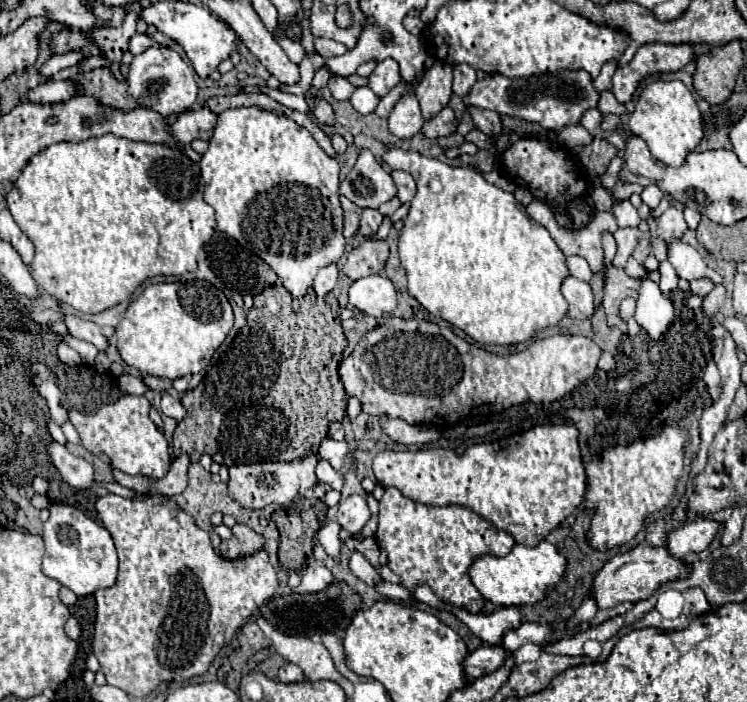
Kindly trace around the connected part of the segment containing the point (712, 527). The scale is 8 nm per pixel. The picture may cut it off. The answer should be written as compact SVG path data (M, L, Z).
M698 518L682 528L674 530L668 534L666 548L670 550L672 556L684 558L692 552L702 552L710 546L710 542L718 536L720 532L720 522L714 518Z

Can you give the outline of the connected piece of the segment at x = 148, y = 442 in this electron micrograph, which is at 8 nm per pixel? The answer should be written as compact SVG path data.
M120 396L112 404L104 404L94 414L82 414L72 410L70 422L78 430L82 438L82 446L90 450L92 454L108 454L110 464L114 470L126 472L126 474L142 474L150 478L162 478L166 476L170 468L170 456L168 456L168 442L164 434L154 426L154 422L148 418L150 402L144 396Z

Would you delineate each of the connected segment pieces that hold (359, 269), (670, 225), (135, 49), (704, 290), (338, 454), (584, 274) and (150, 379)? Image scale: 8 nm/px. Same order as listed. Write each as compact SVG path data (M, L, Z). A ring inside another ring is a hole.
M368 238L364 244L360 244L358 248L354 248L348 254L348 260L346 260L342 272L350 280L358 280L358 278L364 278L370 274L378 274L384 268L389 253L389 245L386 240Z
M670 206L660 218L658 218L658 228L656 228L656 234L666 242L674 242L678 238L682 238L682 234L686 232L686 222L684 222L684 216L682 216L682 210Z
M136 34L136 36L132 36L132 40L130 40L130 52L136 56L136 54L142 54L148 46L160 46L152 36L148 36L148 34Z
M700 278L700 280L694 280L694 282L690 284L690 290L692 290L692 294L704 298L706 294L710 294L710 292L714 290L714 282L708 280L708 278Z
M326 438L326 440L318 446L318 456L324 458L324 460L328 460L336 470L342 468L342 462L344 462L346 454L348 454L346 442L336 442L336 440Z
M580 256L568 258L566 264L568 264L570 274L572 274L574 278L584 280L584 282L590 282L590 280L592 280L592 270L590 270L590 266L588 266L588 262L586 262L584 258L580 258Z
M144 376L142 378L146 386L158 390L158 392L168 392L172 388L172 382L170 380L164 380L164 378L156 378L156 376Z

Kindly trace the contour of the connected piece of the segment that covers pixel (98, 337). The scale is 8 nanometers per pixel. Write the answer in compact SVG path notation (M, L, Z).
M66 316L66 326L68 326L68 330L70 330L70 334L74 338L80 338L84 342L90 342L98 350L106 350L108 348L106 336L102 334L100 326L96 326L94 322L86 322L86 320L78 318L78 316Z

